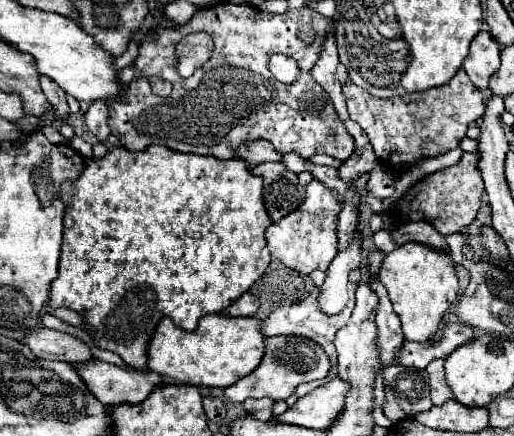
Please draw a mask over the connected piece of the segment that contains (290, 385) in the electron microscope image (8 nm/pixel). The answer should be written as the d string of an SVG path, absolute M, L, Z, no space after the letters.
M278 335L278 337L266 339L266 353L258 369L242 377L234 385L226 387L224 395L230 401L238 401L238 403L244 403L248 397L254 397L254 399L270 397L272 401L280 401L280 399L286 401L300 383L322 379L328 375L328 369L330 369L330 359L326 357L324 349L316 341L310 341L298 335Z

